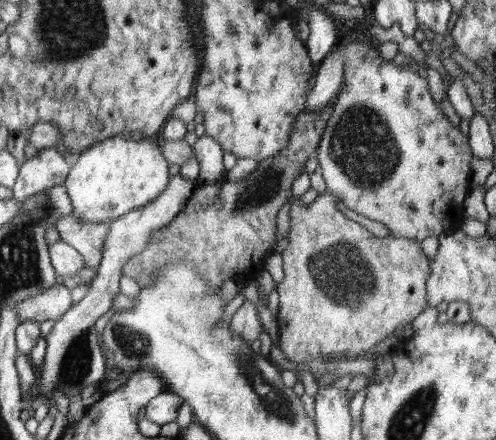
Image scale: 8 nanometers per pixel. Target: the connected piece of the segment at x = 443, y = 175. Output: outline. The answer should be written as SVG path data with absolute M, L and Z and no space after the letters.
M349 42L345 44L345 64L343 64L343 84L335 96L337 104L333 106L333 112L327 120L327 126L321 134L321 142L317 146L317 158L319 158L319 172L323 176L323 182L327 186L329 194L335 194L339 200L343 200L345 208L367 218L373 222L383 224L389 230L391 238L405 238L405 240L415 240L417 244L421 244L425 238L431 236L439 236L445 230L459 230L463 226L463 200L465 194L473 188L471 184L471 172L469 172L469 162L473 158L469 140L459 132L459 128L453 128L453 124L449 122L449 118L437 108L437 104L433 102L429 88L427 88L427 80L419 78L417 72L411 74L411 70L403 70L401 66L397 66L393 60L385 62L377 50L369 48L369 44L357 44L357 42Z

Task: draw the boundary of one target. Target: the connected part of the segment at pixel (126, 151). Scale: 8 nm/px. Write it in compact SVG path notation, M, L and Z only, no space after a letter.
M113 136L113 138L107 138L103 142L89 146L87 150L83 150L81 154L75 156L75 160L71 162L69 174L63 182L65 194L73 208L71 216L85 220L87 224L111 224L111 222L119 220L123 214L141 210L143 206L153 202L157 198L157 194L161 194L167 188L167 182L171 178L167 166L169 166L169 162L163 158L161 148L157 144L143 142L143 140L135 142L135 140L129 140L129 136Z

